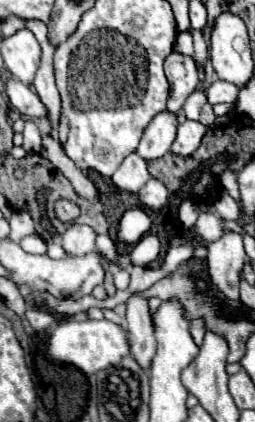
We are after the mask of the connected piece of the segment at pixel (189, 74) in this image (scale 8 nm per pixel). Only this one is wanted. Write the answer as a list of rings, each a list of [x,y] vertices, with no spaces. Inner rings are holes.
[[[172,51],[164,61],[166,77],[170,83],[170,97],[168,97],[168,111],[178,113],[184,105],[184,99],[200,85],[200,71],[196,71],[196,61],[190,55],[182,55]]]

